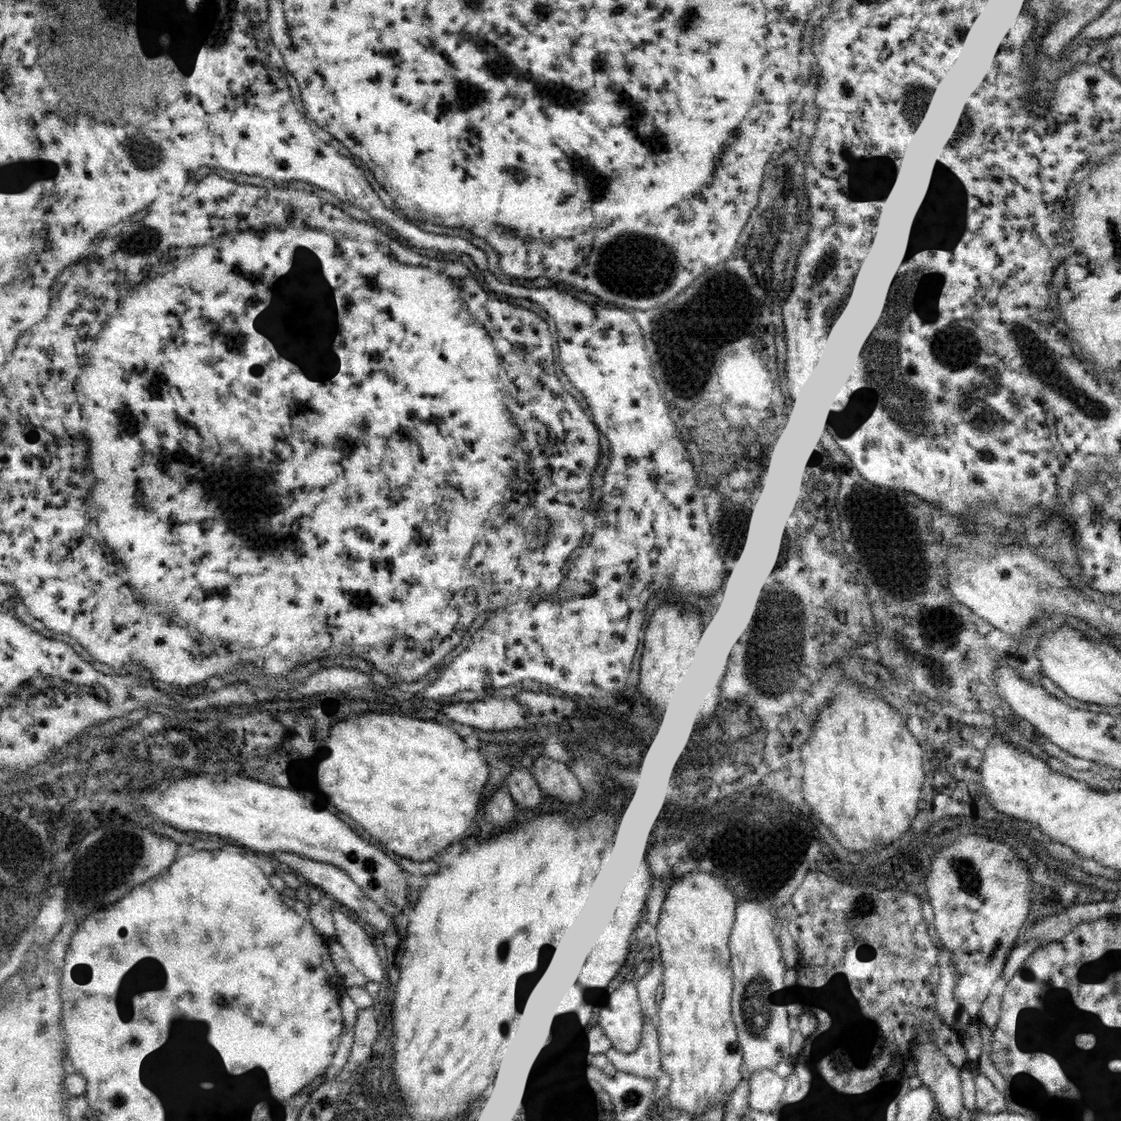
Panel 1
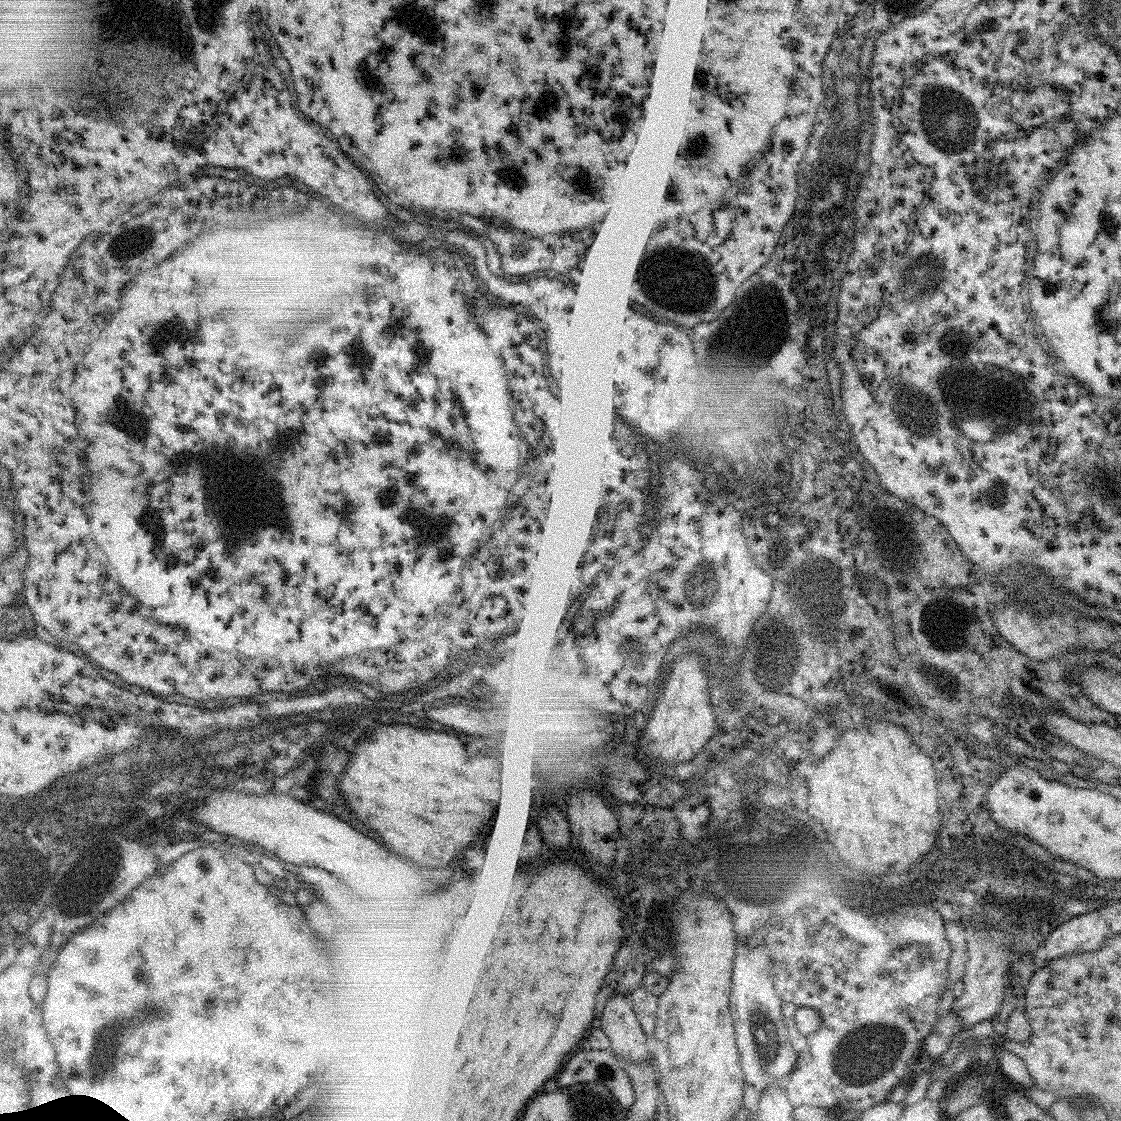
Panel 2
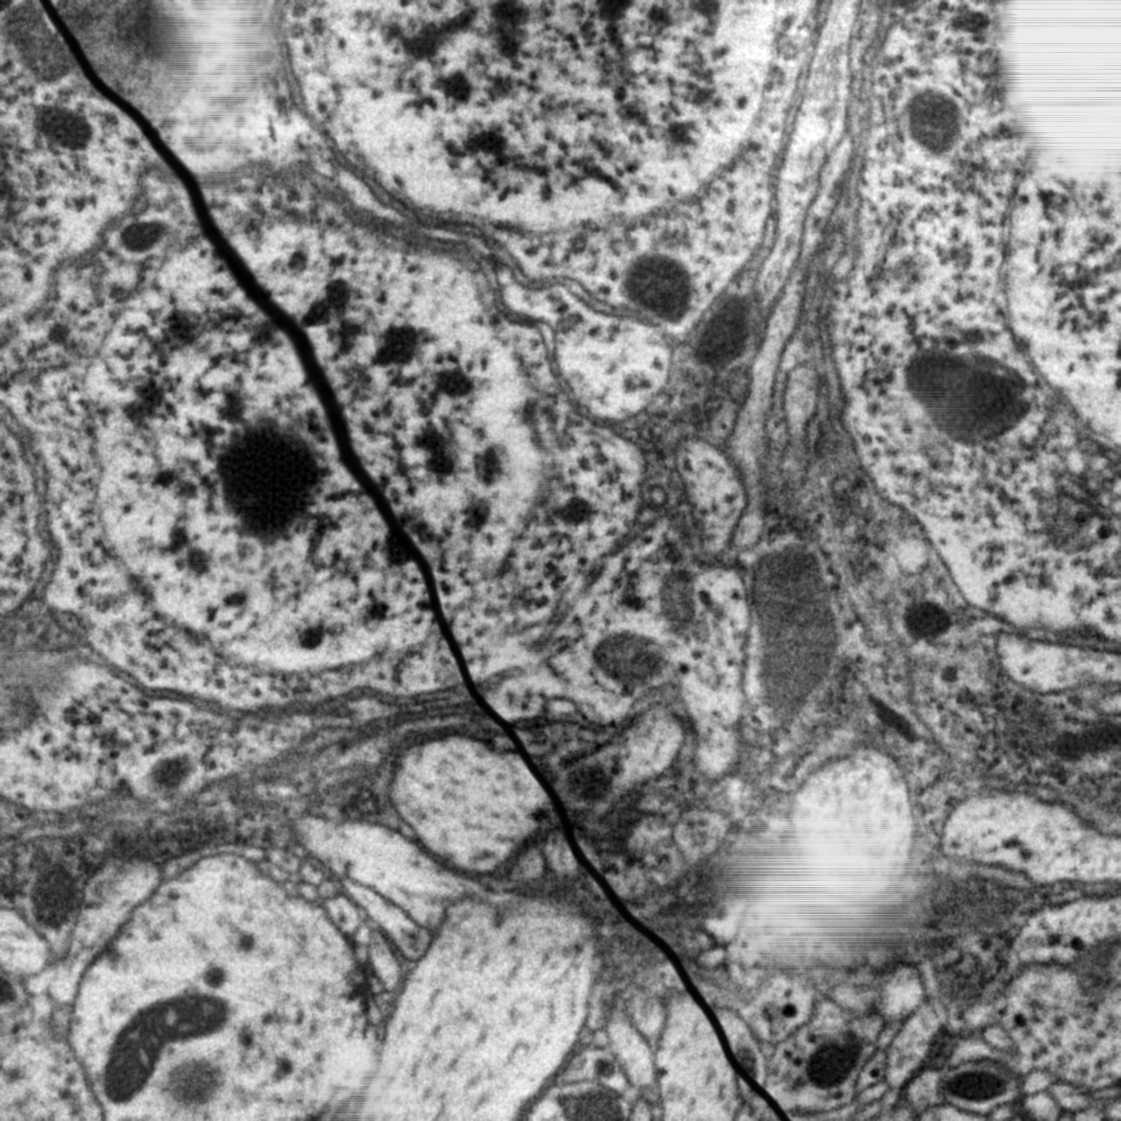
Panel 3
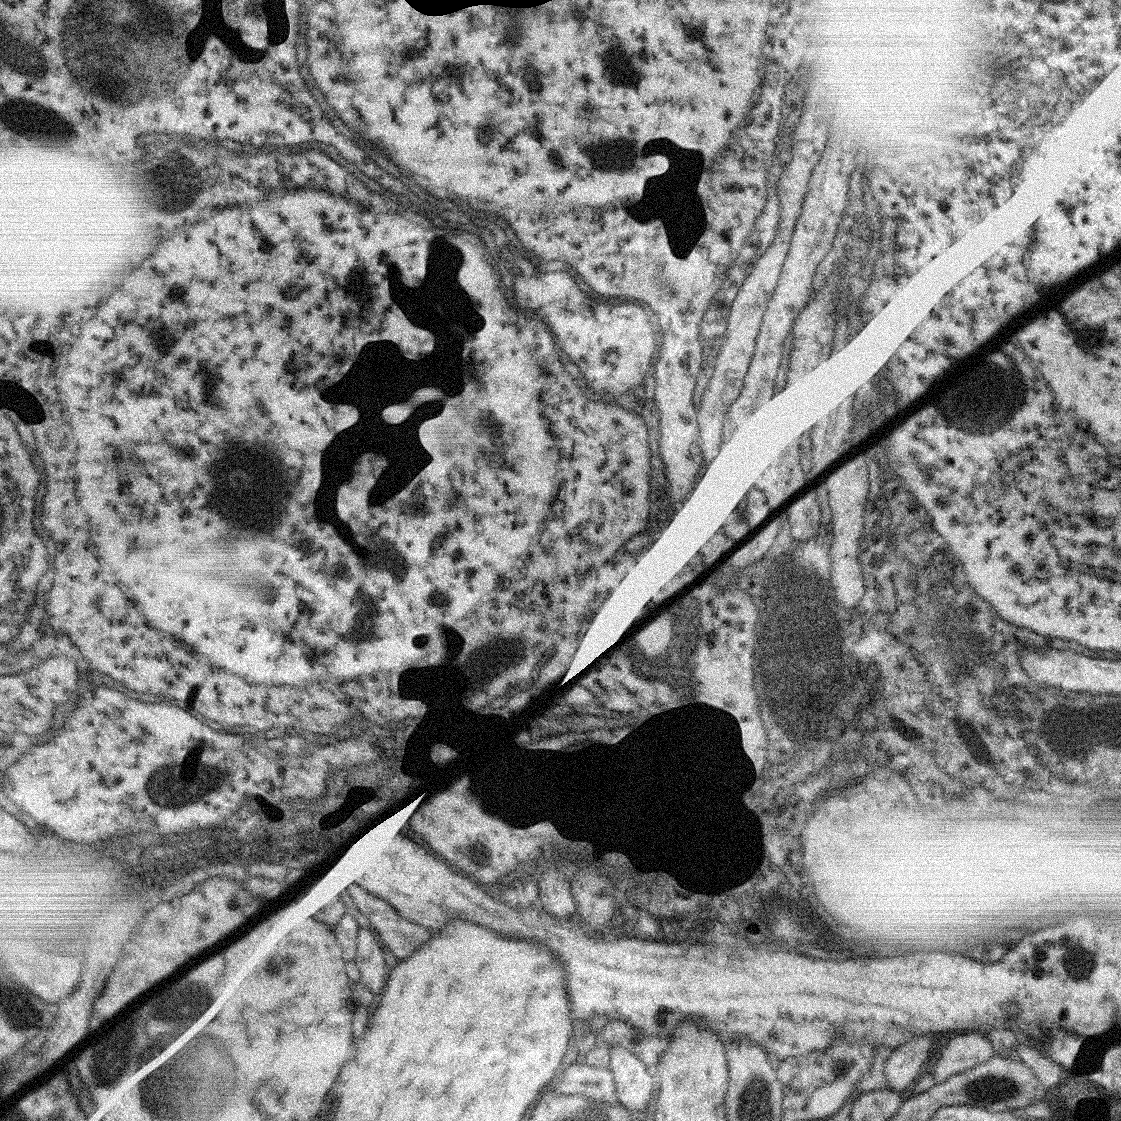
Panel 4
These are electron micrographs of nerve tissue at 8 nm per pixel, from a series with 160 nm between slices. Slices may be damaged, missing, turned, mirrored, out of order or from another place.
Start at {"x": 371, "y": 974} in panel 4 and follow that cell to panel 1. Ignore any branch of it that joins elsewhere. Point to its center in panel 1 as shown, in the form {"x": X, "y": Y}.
{"x": 363, "y": 951}

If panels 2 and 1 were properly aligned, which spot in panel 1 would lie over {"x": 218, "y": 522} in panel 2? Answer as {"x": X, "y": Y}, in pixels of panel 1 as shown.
{"x": 216, "y": 518}

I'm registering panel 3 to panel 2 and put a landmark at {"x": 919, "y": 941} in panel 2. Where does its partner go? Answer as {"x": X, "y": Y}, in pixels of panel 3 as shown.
{"x": 888, "y": 939}

